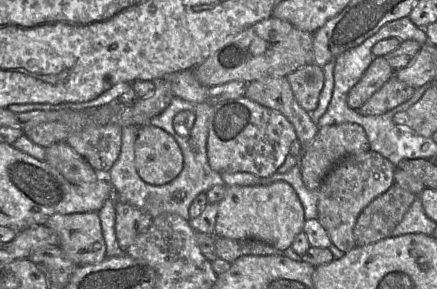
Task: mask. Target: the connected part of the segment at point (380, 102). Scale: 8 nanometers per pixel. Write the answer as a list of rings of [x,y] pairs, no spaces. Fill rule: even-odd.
[[[393,75],[357,111],[364,116],[385,114],[409,100],[414,91],[415,88],[398,80]]]

